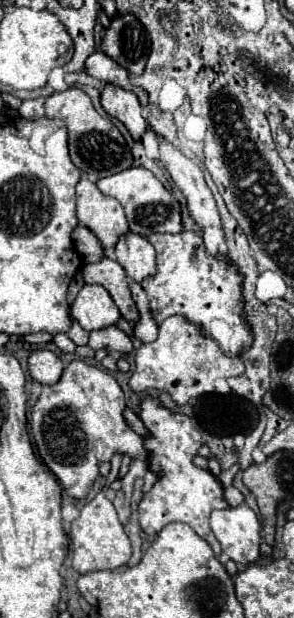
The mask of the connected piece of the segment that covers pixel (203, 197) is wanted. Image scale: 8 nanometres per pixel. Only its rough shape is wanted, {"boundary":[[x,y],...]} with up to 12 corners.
{"boundary":[[163,137],[161,163],[201,227],[205,251],[219,260],[225,231],[201,167]]}

